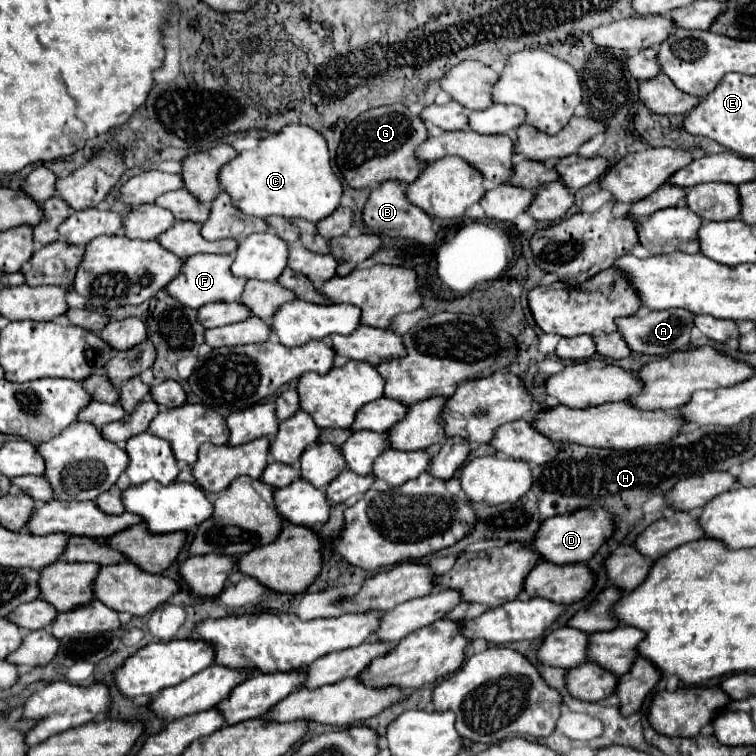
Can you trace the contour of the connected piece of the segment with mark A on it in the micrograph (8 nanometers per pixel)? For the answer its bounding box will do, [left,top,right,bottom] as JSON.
[616,308,694,354]

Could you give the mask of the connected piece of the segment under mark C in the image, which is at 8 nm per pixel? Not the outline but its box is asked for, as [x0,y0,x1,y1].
[220,124,344,224]

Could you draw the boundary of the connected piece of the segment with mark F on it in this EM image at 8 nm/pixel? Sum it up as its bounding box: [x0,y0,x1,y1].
[168,254,248,308]

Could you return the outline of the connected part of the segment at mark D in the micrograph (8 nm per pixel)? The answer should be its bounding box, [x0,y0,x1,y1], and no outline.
[532,506,614,566]

